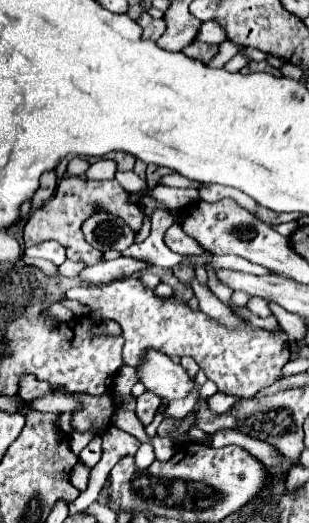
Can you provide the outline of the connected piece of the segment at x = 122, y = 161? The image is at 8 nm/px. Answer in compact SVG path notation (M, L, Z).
M107 153L103 159L111 159L117 163L119 171L131 171L135 165L135 157L129 153Z

